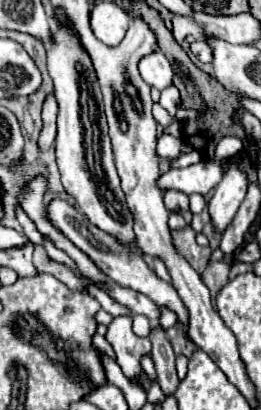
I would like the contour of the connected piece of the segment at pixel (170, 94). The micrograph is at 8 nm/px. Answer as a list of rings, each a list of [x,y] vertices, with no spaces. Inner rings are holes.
[[[168,86],[168,88],[164,88],[164,90],[162,90],[162,96],[160,96],[160,104],[162,104],[170,114],[176,114],[178,104],[180,104],[178,88],[176,88],[176,86]]]

